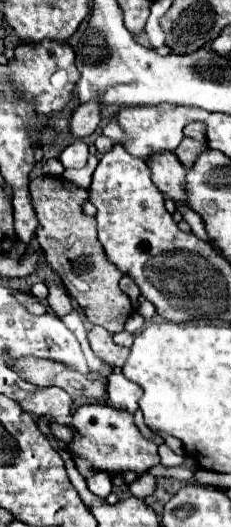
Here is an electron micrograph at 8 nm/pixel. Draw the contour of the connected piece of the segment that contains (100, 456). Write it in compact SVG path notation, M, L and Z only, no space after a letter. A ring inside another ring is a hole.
M82 405L72 415L70 427L72 431L76 431L76 441L72 441L72 445L68 447L76 455L88 459L96 469L108 473L120 473L120 471L144 473L160 463L158 445L142 437L142 433L136 429L132 421L132 415L126 411L114 409L110 405Z

